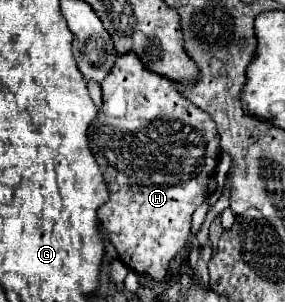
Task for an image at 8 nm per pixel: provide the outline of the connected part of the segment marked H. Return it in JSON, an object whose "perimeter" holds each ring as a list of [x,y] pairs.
{"perimeter":[[[134,52],[118,54],[110,74],[102,80],[102,110],[92,120],[90,150],[106,178],[110,200],[98,210],[100,224],[106,238],[118,250],[120,260],[154,280],[164,280],[170,262],[178,252],[186,248],[190,236],[190,220],[198,204],[202,204],[210,172],[216,168],[216,156],[220,152],[218,132],[214,120],[204,110],[198,110],[186,100],[174,86],[174,82],[150,72]]]}

